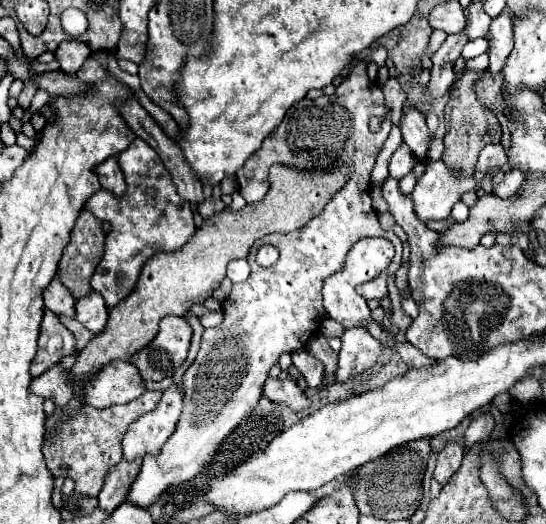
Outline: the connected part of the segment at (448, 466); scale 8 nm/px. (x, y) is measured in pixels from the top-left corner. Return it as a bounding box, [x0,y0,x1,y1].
[434,444,464,486]

